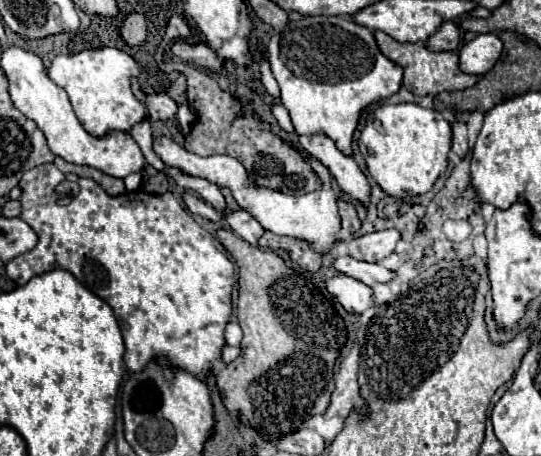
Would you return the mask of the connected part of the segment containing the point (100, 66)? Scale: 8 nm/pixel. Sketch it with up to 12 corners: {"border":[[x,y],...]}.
{"border":[[123,50],[59,54],[47,76],[97,138],[145,118]]}

